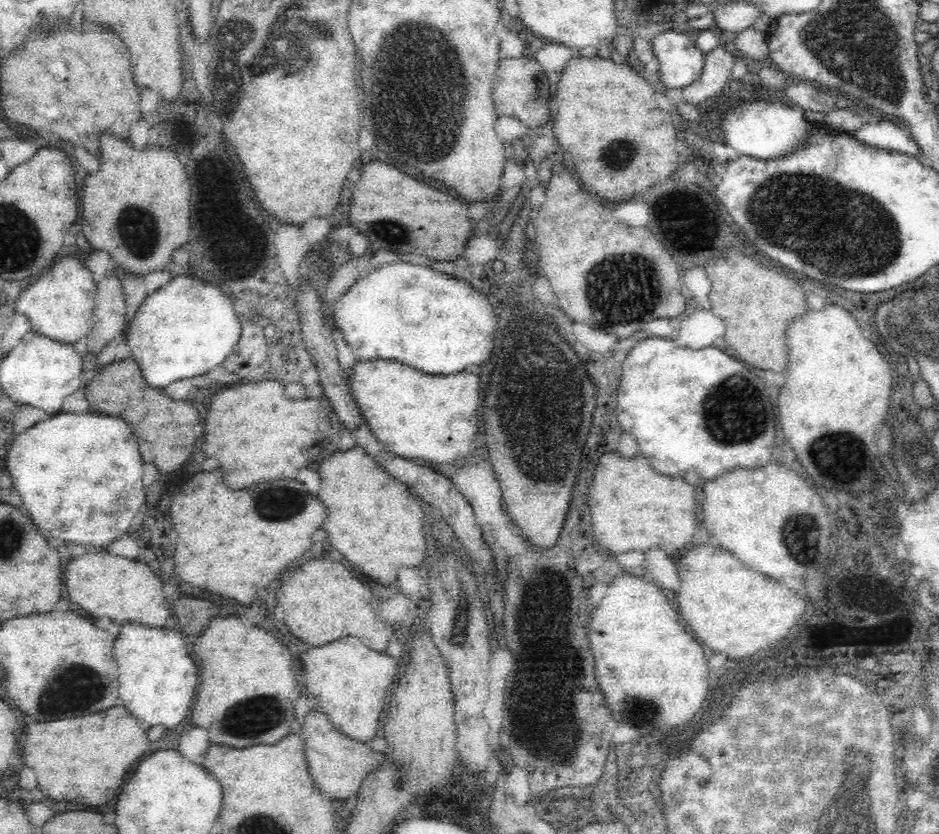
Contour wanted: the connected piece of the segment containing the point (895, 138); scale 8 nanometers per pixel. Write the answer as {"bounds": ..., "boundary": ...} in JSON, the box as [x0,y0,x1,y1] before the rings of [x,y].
{"bounds":[849,116,919,156],"boundary":[[[877,116],[865,121],[864,126],[849,136],[860,144],[886,151],[898,151],[919,156],[917,144],[909,137],[906,128],[893,119]]]}

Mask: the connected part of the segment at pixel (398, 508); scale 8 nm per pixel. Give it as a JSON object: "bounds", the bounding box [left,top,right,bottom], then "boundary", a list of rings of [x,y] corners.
{"bounds":[316,445,426,586],"boundary":[[[356,445],[350,450],[332,452],[316,464],[316,472],[320,474],[320,492],[316,498],[326,508],[326,518],[322,528],[326,528],[330,542],[344,554],[350,566],[358,568],[362,574],[389,586],[395,582],[398,564],[406,564],[408,568],[417,568],[426,558],[424,513],[420,508],[420,499],[416,498],[411,489],[385,470],[361,447]]]}

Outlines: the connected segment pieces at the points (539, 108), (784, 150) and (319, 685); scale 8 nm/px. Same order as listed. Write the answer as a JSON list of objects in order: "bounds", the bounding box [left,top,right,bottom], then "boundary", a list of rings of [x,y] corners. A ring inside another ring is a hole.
[{"bounds":[492,55,553,126],"boundary":[[[523,55],[517,59],[501,58],[492,85],[493,105],[498,115],[516,116],[526,126],[541,125],[553,112],[549,86],[546,71],[536,59]]]},{"bounds":[720,101,815,160],"boundary":[[[749,101],[738,103],[731,110],[726,110],[725,120],[720,124],[724,141],[740,155],[751,156],[758,160],[776,160],[802,150],[804,144],[812,138],[815,123],[808,121],[804,110],[798,105],[788,105],[782,102]]]},{"bounds":[300,635,399,742],"boundary":[[[352,635],[337,638],[330,644],[312,646],[300,654],[300,660],[303,664],[300,679],[304,691],[315,698],[316,705],[327,714],[331,726],[354,740],[366,742],[372,740],[378,732],[384,698],[398,678],[399,660],[386,652],[366,648],[358,636]]]}]

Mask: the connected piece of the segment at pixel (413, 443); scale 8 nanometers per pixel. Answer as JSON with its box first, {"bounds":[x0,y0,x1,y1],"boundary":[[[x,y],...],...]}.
{"bounds":[345,359,480,464],"boundary":[[[356,359],[345,372],[347,387],[356,403],[364,422],[384,450],[404,458],[414,457],[422,461],[446,464],[462,457],[472,456],[478,444],[478,400],[480,382],[476,374],[462,369],[453,373],[425,373],[417,368],[392,359]]]}

